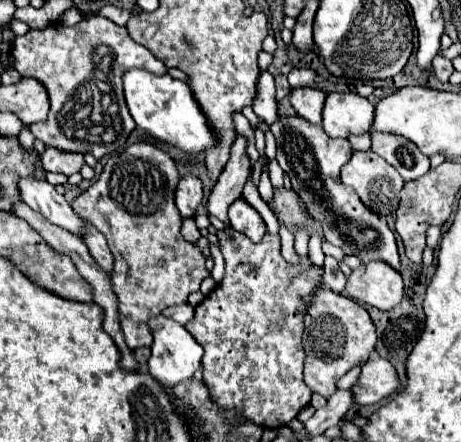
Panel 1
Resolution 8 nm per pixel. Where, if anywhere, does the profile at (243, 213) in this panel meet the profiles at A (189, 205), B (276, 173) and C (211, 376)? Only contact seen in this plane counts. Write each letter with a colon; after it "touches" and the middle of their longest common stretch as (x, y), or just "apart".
A: apart
B: apart
C: touches (245, 234)

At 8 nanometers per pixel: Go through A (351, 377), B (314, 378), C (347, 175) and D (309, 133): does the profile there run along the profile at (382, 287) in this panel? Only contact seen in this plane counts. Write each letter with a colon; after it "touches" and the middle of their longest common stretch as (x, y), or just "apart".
A: apart
B: touches (355, 300)
C: apart
D: touches (384, 263)

